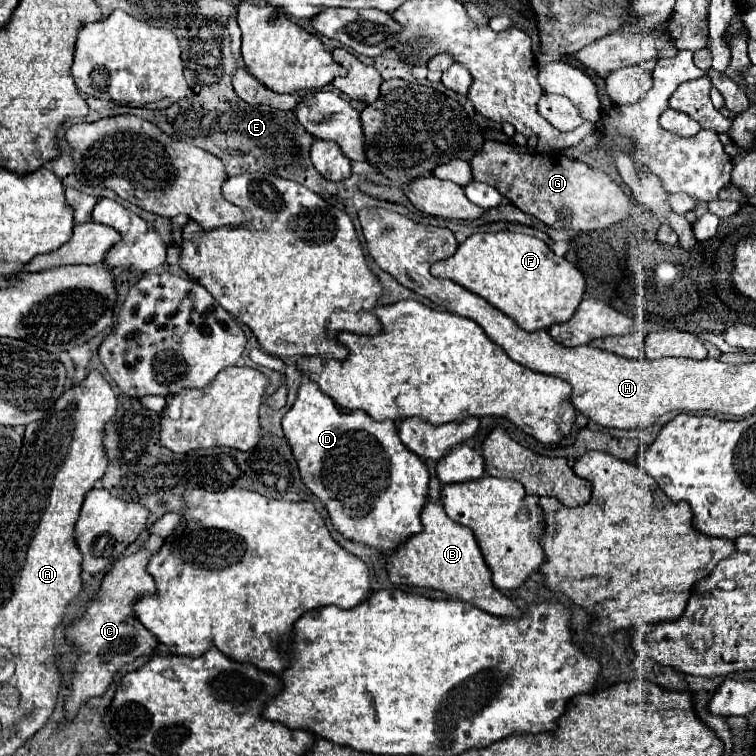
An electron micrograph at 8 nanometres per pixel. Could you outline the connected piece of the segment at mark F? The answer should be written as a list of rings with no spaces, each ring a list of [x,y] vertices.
[[[510,231],[470,235],[450,259],[432,265],[432,275],[452,279],[462,287],[466,287],[468,291],[484,297],[504,315],[512,317],[524,331],[550,329],[554,323],[568,321],[578,309],[584,295],[584,277],[572,263],[568,263],[564,257],[554,255],[544,241],[524,233],[510,233]]]

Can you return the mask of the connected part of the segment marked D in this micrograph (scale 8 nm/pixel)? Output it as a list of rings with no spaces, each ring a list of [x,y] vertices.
[[[302,381],[294,405],[282,417],[282,429],[292,445],[304,485],[324,503],[336,531],[344,537],[372,545],[382,553],[390,553],[404,541],[404,537],[408,539],[422,531],[420,511],[428,493],[428,469],[416,453],[410,453],[402,445],[394,421],[386,419],[378,423],[362,411],[344,415],[336,403],[318,389],[318,385]]]

